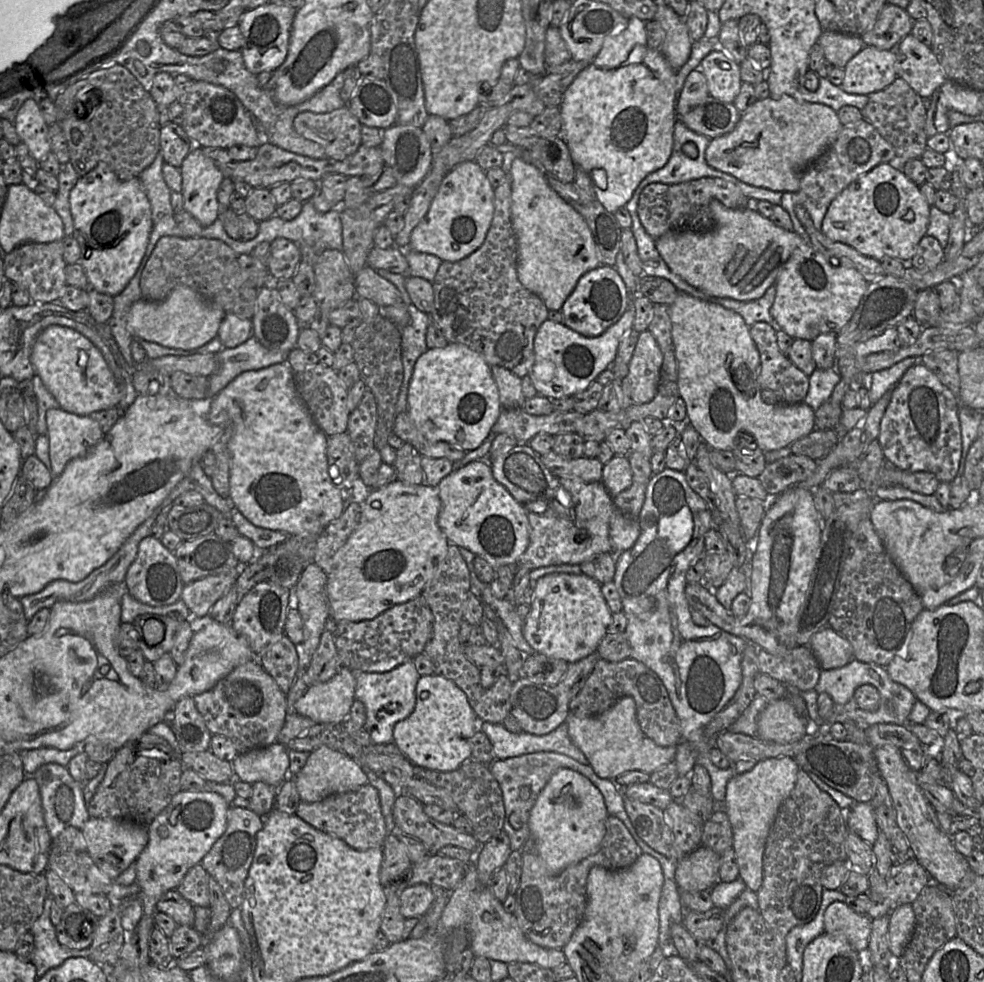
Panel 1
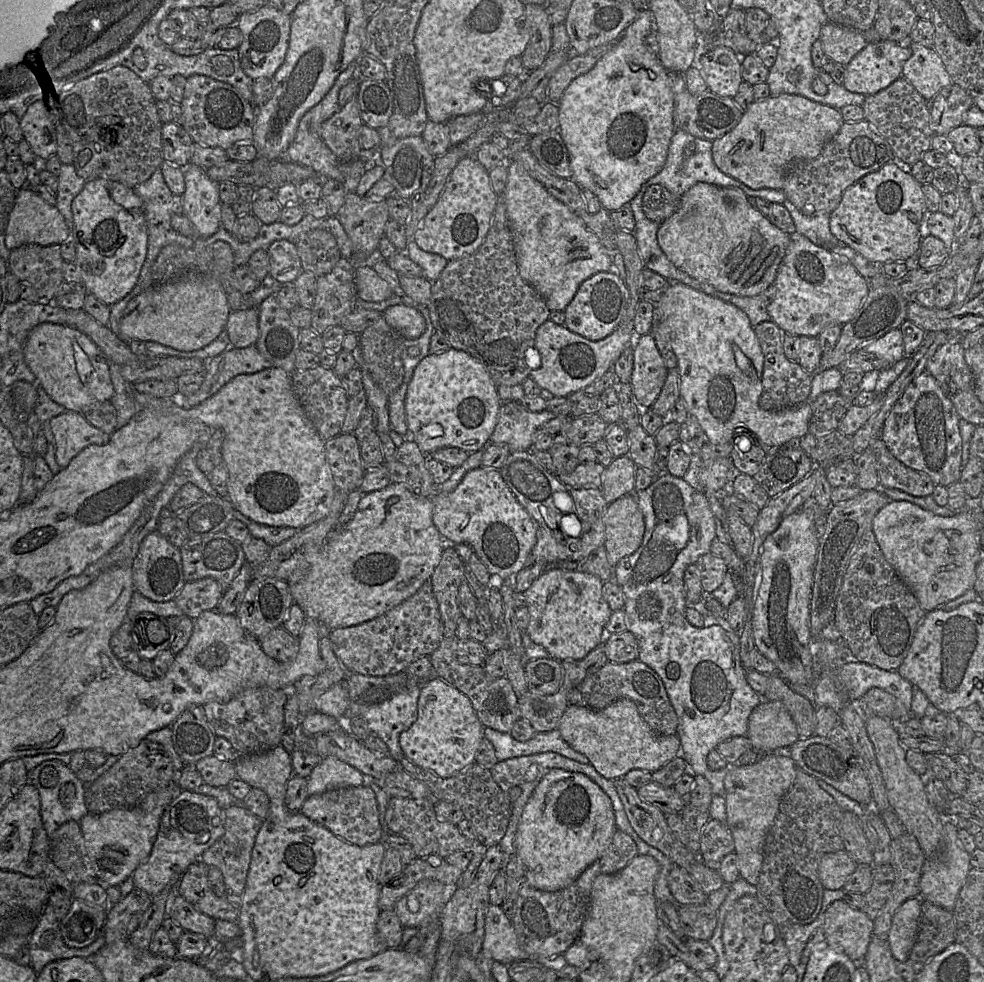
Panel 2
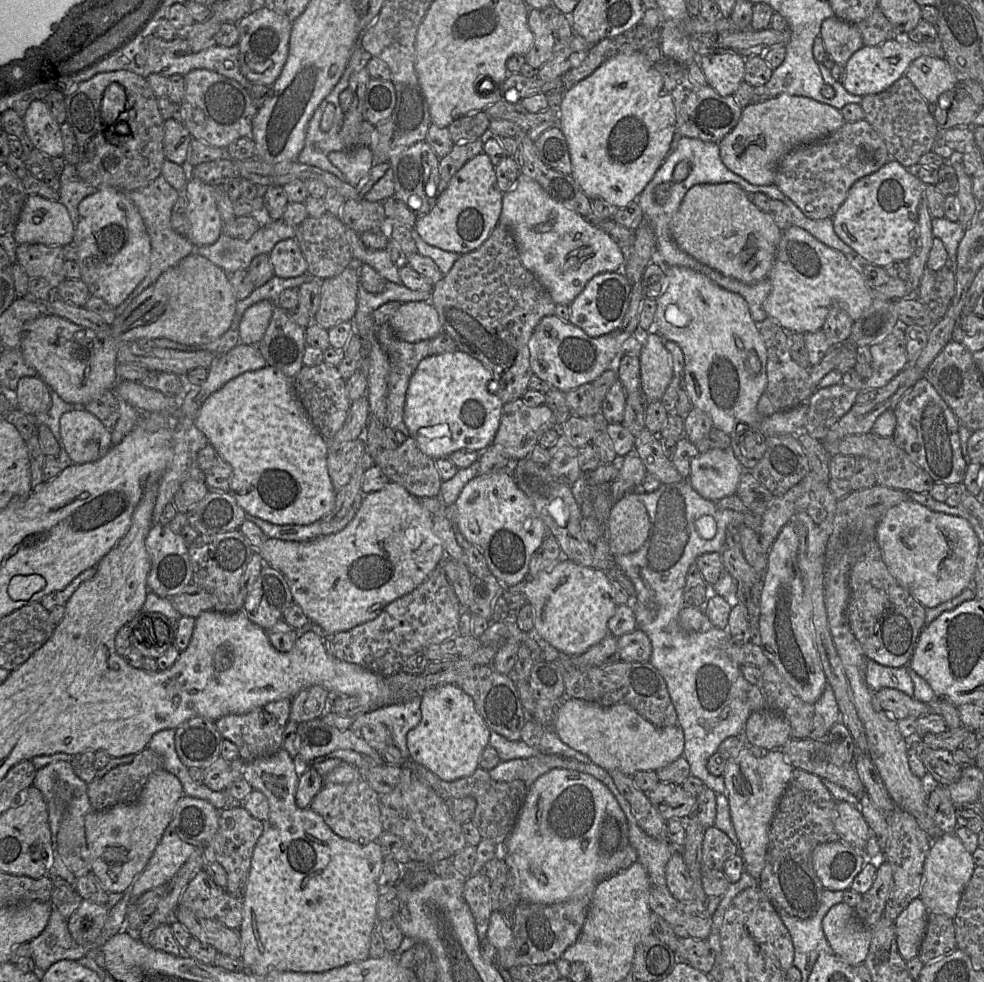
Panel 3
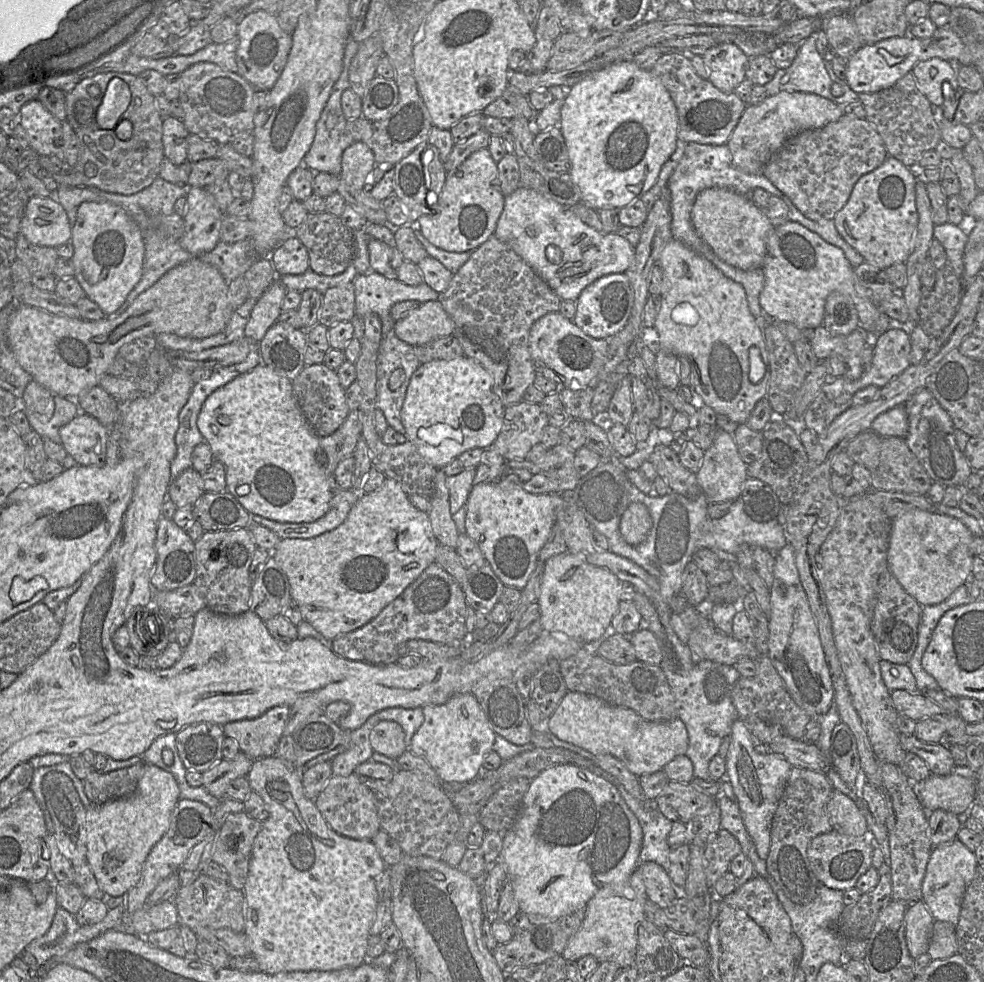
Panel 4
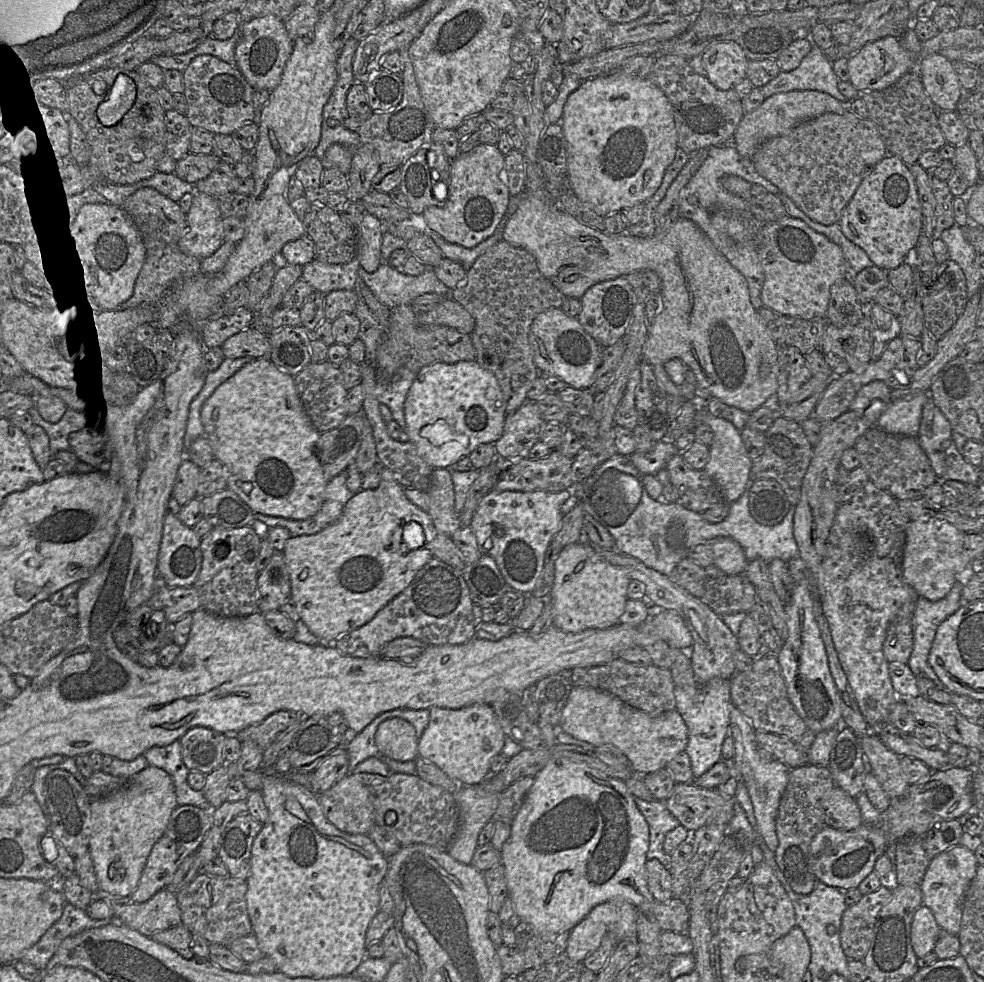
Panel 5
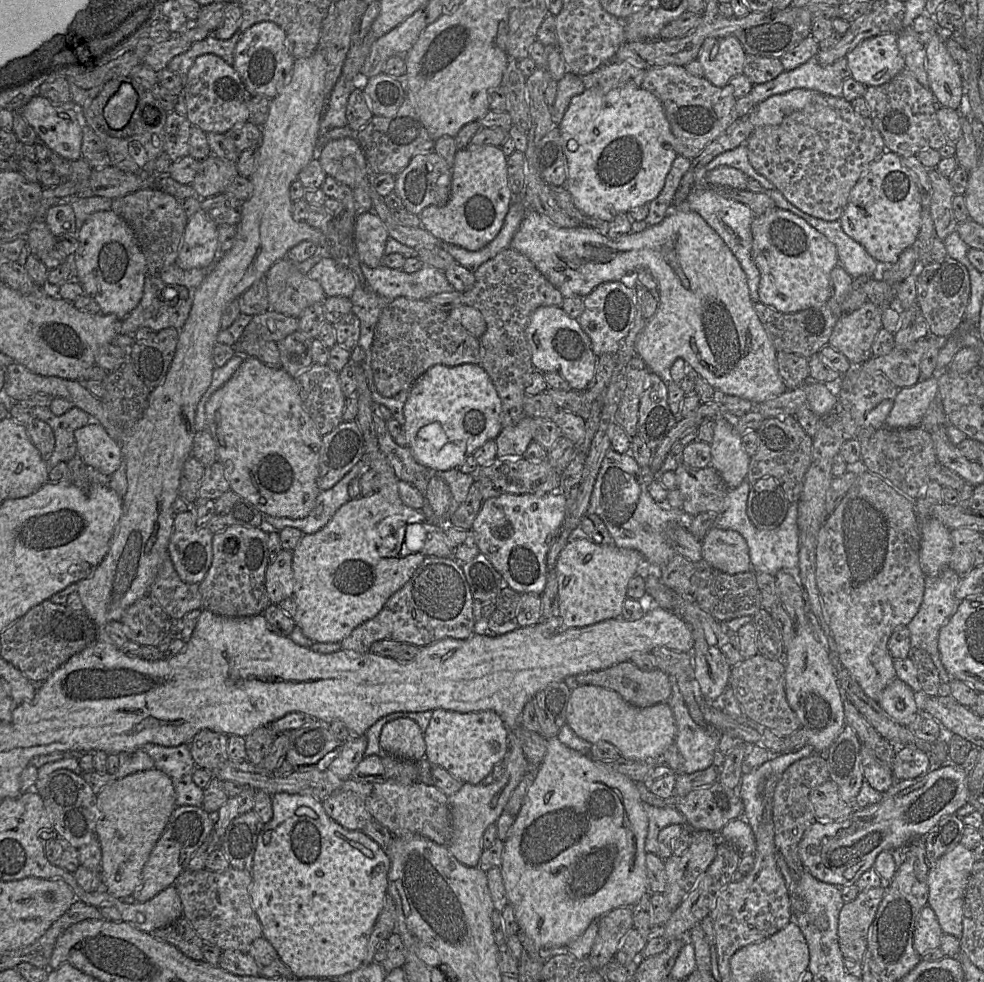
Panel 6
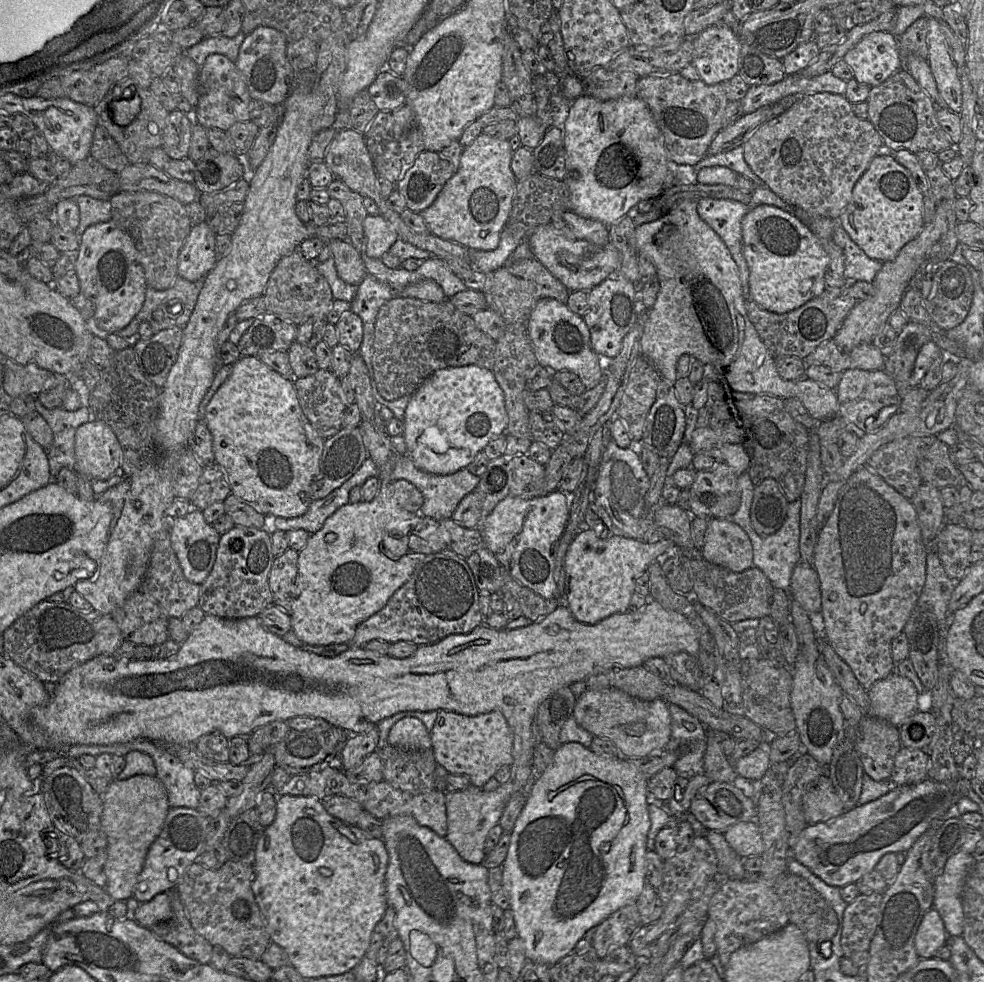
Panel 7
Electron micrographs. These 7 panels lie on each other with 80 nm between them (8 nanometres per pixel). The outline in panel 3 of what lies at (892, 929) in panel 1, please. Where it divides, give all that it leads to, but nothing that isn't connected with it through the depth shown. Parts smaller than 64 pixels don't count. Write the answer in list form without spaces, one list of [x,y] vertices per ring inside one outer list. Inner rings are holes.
[[[916,898],[894,921],[897,947],[905,961],[917,957],[926,932],[929,913],[923,901]]]

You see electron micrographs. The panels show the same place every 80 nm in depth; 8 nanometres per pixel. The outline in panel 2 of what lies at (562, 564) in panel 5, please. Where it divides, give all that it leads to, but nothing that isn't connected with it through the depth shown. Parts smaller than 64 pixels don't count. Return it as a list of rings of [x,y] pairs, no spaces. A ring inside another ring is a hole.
[[[551,569],[541,573],[523,592],[529,610],[529,624],[525,631],[533,642],[547,650],[551,658],[559,661],[583,659],[604,642],[607,634],[606,625],[612,610],[603,596],[603,584],[599,577],[580,570]]]

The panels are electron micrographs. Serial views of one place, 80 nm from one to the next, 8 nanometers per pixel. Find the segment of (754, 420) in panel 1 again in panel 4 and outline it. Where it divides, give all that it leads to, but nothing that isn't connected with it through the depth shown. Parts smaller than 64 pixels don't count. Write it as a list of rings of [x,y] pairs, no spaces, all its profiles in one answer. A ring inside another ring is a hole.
[[[671,238],[662,249],[657,264],[661,267],[663,271],[663,294],[660,297],[660,301],[661,301],[660,309],[655,318],[655,323],[653,326],[653,328],[655,328],[658,333],[659,350],[671,353],[676,357],[683,356],[687,358],[690,364],[690,378],[691,378],[691,385],[689,387],[692,387],[694,391],[698,395],[700,395],[705,405],[711,407],[716,414],[725,415],[731,421],[736,422],[738,424],[745,424],[748,418],[750,417],[757,402],[767,396],[768,385],[770,381],[770,362],[768,359],[768,351],[764,340],[763,326],[753,316],[753,314],[749,309],[744,287],[741,284],[725,276],[724,273],[721,270],[719,270],[715,265],[713,265],[709,260],[696,254],[690,248],[688,248],[683,243],[681,243],[680,241],[674,238]],[[752,346],[759,348],[762,360],[766,367],[766,372],[764,377],[760,382],[756,384],[752,383],[749,380],[749,349]]]

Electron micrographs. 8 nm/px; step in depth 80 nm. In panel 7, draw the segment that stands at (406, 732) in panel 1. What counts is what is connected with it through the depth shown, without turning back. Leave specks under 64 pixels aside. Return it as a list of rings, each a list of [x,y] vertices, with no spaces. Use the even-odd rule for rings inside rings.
[[[446,710],[437,711],[430,732],[431,749],[437,764],[447,773],[467,776],[473,787],[482,789],[499,768],[513,764],[513,734],[500,712],[465,716]]]

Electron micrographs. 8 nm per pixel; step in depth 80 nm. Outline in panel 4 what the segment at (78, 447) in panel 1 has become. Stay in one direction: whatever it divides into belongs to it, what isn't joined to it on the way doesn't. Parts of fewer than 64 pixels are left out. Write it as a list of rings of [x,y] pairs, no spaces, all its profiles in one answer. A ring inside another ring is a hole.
[[[87,413],[77,414],[59,430],[61,445],[82,466],[106,465],[109,428]]]

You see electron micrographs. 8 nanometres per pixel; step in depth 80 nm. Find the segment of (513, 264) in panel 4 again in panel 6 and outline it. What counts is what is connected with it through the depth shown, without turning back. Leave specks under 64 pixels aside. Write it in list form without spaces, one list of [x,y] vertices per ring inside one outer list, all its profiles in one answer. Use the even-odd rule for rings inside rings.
[[[506,248],[481,264],[474,272],[472,288],[463,294],[463,304],[478,309],[487,328],[479,337],[480,366],[490,376],[501,400],[501,425],[515,426],[524,416],[523,398],[528,378],[535,371],[526,328],[532,312],[540,306],[561,307],[563,295],[535,267],[529,258]]]

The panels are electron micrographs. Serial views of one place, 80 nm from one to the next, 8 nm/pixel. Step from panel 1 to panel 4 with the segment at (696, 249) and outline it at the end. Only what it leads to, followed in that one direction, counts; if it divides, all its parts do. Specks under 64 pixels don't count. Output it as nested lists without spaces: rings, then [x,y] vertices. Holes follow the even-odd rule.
[[[725,188],[702,190],[695,198],[690,219],[697,235],[726,264],[742,270],[762,267],[767,240],[774,227],[746,195]]]

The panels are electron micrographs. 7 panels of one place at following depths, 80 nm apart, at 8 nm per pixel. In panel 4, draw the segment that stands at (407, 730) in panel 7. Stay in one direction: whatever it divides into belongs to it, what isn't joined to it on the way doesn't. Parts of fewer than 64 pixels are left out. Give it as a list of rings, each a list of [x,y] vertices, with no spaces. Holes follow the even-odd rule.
[[[384,720],[379,722],[369,735],[370,744],[376,753],[391,759],[397,759],[405,751],[405,733],[397,722]]]

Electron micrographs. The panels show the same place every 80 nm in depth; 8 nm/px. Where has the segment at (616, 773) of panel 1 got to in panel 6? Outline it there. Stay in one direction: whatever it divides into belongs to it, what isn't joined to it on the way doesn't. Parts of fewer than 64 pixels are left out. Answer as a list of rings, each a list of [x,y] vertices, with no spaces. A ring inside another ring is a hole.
[[[578,686],[571,691],[566,712],[566,724],[577,736],[591,744],[605,741],[613,744],[622,757],[631,760],[659,760],[668,746],[675,743],[677,726],[670,706],[658,703],[650,707],[639,708],[627,703],[617,692],[599,686]]]

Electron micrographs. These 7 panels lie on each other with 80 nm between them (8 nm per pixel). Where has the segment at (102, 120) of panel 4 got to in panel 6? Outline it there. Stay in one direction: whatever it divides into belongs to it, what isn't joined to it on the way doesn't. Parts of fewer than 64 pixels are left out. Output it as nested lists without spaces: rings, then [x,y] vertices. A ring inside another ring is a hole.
[[[130,76],[119,77],[110,80],[105,85],[112,82],[120,82],[120,86],[106,103],[103,115],[107,124],[115,130],[125,127],[138,103],[138,94],[133,86]]]

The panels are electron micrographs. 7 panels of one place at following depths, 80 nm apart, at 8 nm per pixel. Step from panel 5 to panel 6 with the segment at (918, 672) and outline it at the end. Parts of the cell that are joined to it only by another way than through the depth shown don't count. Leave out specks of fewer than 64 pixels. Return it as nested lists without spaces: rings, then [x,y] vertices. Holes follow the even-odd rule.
[[[950,567],[943,568],[936,576],[925,576],[924,594],[920,607],[907,625],[910,631],[911,647],[926,650],[931,656],[938,672],[939,679],[943,686],[947,686],[951,680],[945,667],[943,666],[938,650],[938,636],[941,627],[955,613],[959,601],[955,596],[955,591],[959,585],[961,576]]]

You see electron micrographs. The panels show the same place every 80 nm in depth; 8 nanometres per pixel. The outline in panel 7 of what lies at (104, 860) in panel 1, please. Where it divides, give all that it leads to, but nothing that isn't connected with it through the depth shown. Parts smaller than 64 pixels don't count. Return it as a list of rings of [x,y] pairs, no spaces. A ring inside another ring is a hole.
[[[135,775],[126,780],[112,779],[102,795],[102,801],[100,826],[107,836],[105,891],[114,900],[126,901],[133,896],[148,851],[163,828],[170,809],[168,795],[164,785],[156,776]]]

